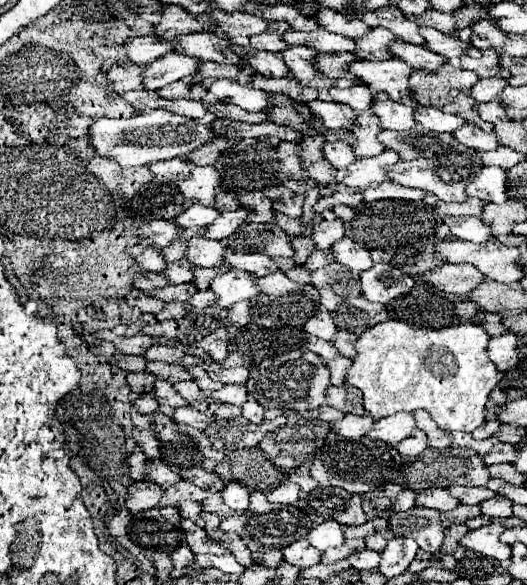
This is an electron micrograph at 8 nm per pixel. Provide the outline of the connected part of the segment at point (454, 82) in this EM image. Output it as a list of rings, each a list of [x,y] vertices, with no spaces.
[[[447,61],[435,71],[413,71],[407,89],[417,103],[441,109],[445,103],[455,101],[459,93],[469,93],[475,81],[475,73],[463,71]]]

